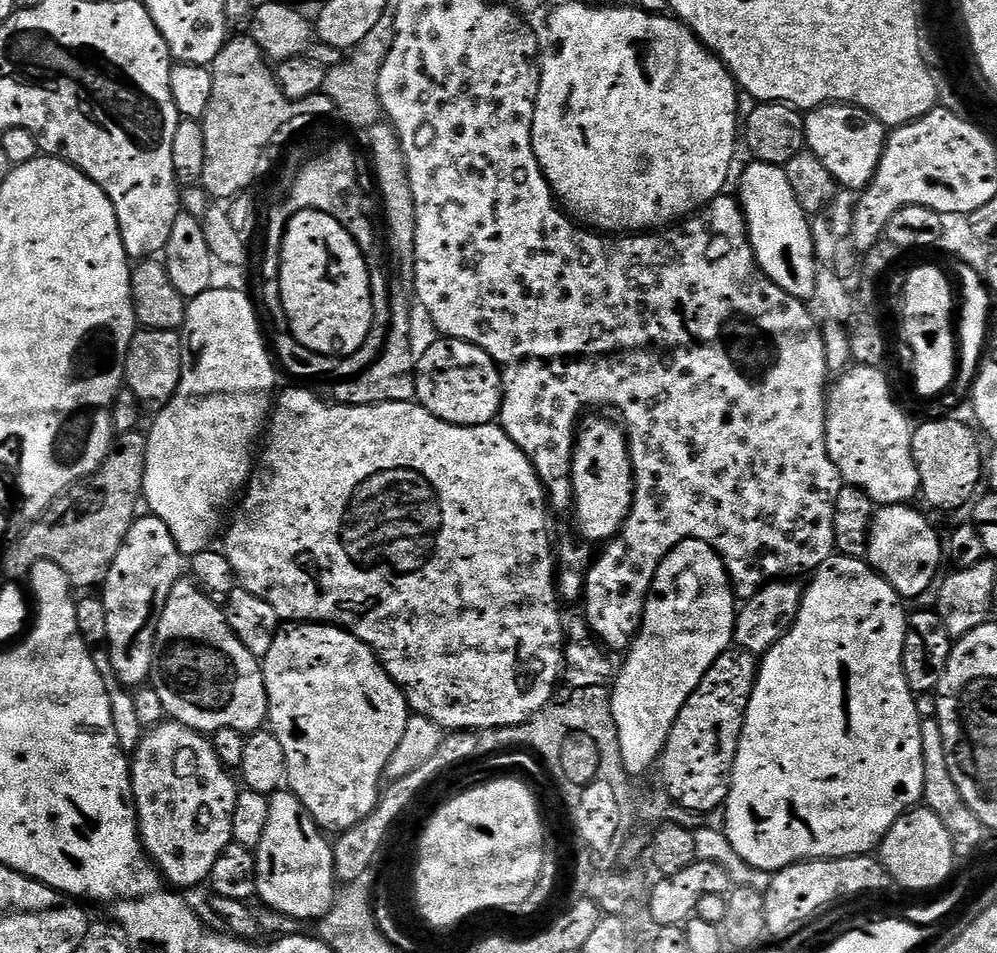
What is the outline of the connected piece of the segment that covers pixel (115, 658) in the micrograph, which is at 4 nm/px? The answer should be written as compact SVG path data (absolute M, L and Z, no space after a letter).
M144 514L137 517L127 532L122 548L114 558L110 573L104 579L100 597L106 609L106 634L108 635L106 647L110 666L114 666L116 679L129 690L135 690L149 683L154 662L154 638L158 618L165 608L170 590L182 578L182 563L184 563L184 557L174 545L174 538L171 537L165 522L157 516Z

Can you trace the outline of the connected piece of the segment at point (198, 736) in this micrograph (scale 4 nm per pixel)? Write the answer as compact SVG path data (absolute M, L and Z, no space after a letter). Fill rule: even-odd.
M161 722L145 731L131 757L130 771L132 801L136 804L136 819L141 833L164 832L160 840L158 867L165 881L180 890L192 888L203 880L205 883L212 875L214 862L218 862L218 854L222 854L222 850L233 843L232 823L238 791L233 773L218 758L211 739L205 733L195 732L181 724Z

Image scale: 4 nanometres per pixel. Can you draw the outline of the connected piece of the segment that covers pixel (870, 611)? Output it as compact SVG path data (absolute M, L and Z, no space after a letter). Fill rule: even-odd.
M834 554L826 562L822 562L822 566L818 566L811 573L812 581L806 584L804 588L804 597L800 603L800 609L796 615L796 621L788 627L788 632L779 642L771 648L770 651L764 653L758 664L756 674L756 685L752 691L752 697L748 703L748 709L744 712L744 725L742 726L742 734L738 742L738 754L736 761L732 767L732 785L728 791L728 798L724 812L724 824L722 830L730 838L730 846L734 846L734 850L738 850L739 856L743 858L751 868L755 868L761 874L775 874L781 872L783 868L789 868L792 864L801 864L804 860L840 860L844 856L862 856L871 853L873 850L879 849L880 842L884 835L890 830L890 826L894 826L894 822L905 812L917 807L924 799L924 771L922 770L922 730L920 729L920 715L916 709L916 696L912 687L906 682L906 674L902 670L902 650L906 642L906 630L908 629L909 613L904 612L905 601L899 596L895 590L890 587L881 576L872 569L871 564L864 560L855 560L849 556L841 556Z

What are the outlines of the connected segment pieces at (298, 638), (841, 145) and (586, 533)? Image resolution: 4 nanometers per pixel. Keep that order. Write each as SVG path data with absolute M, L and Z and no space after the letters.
M288 622L276 631L274 643L262 658L268 695L270 730L286 750L287 787L306 806L321 829L339 834L353 828L376 809L390 758L402 742L410 715L404 691L386 674L376 653L343 628L315 622Z
M829 102L820 108L811 109L804 116L804 139L807 151L818 154L826 170L834 174L841 189L863 190L874 178L884 153L886 126L864 108L854 104Z
M588 414L579 421L576 430L576 441L572 446L572 498L574 501L574 513L576 512L576 528L580 531L580 536L584 540L589 540L597 546L603 545L612 539L613 536L620 535L620 529L623 528L626 518L632 512L632 496L636 492L636 477L632 474L632 451L628 449L628 437L625 429L621 427L615 419L607 420L604 414Z

